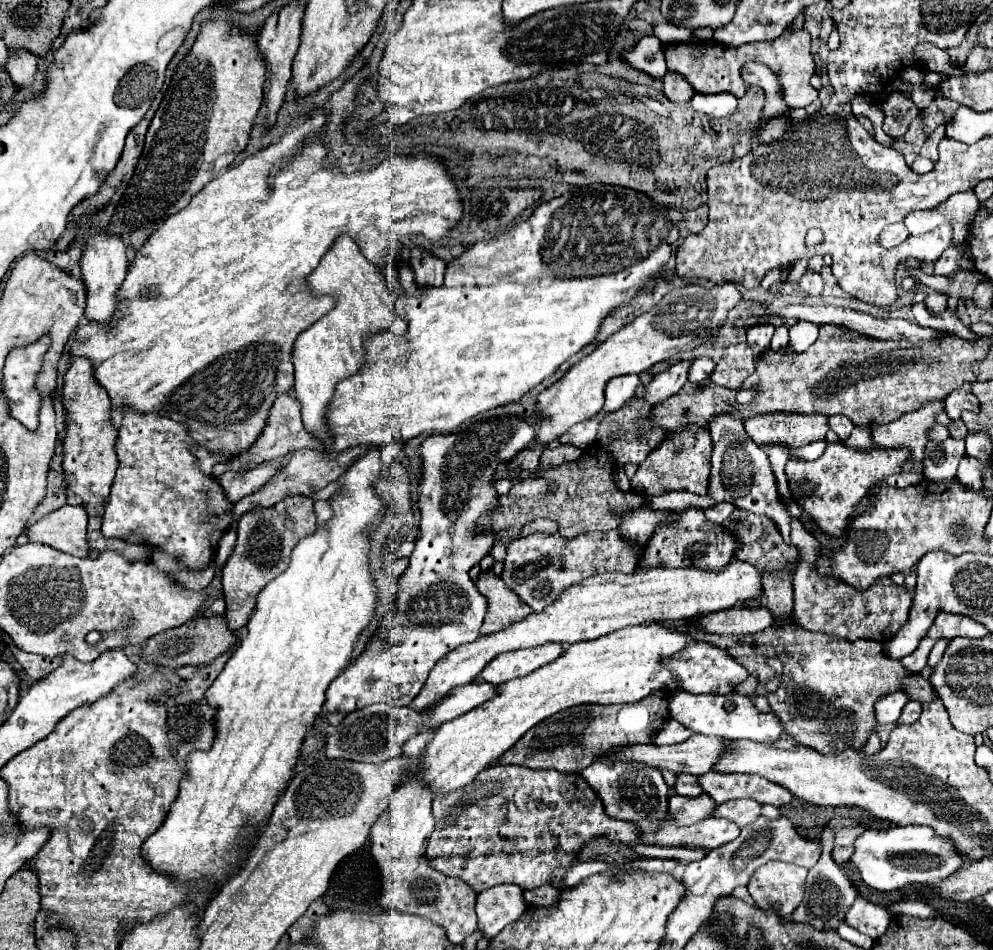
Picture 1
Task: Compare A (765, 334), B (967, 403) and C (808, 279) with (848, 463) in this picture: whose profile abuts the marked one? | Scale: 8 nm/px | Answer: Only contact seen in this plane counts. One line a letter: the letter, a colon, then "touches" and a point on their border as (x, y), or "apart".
A: apart
B: apart
C: apart

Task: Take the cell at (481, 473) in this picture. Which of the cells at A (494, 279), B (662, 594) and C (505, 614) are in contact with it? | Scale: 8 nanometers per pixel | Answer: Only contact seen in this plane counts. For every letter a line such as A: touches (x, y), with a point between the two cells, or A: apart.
A: touches (448, 432)
B: touches (438, 662)
C: touches (487, 603)

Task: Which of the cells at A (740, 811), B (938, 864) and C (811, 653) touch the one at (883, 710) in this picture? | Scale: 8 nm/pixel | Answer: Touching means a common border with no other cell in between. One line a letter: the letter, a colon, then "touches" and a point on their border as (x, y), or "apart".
A: apart
B: apart
C: touches (875, 702)

